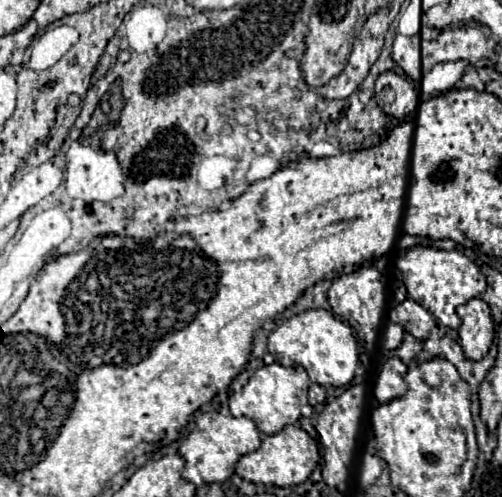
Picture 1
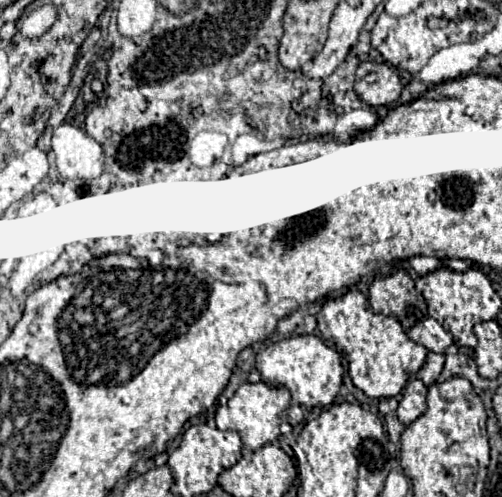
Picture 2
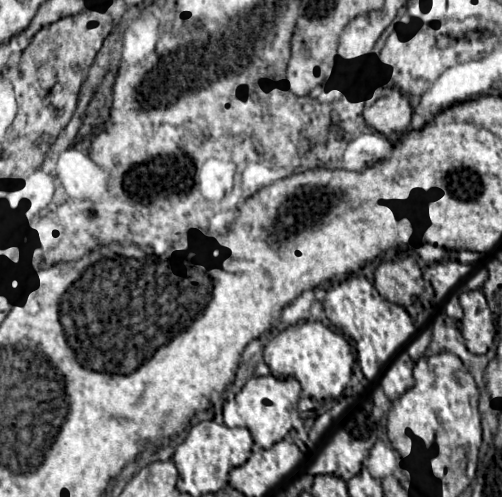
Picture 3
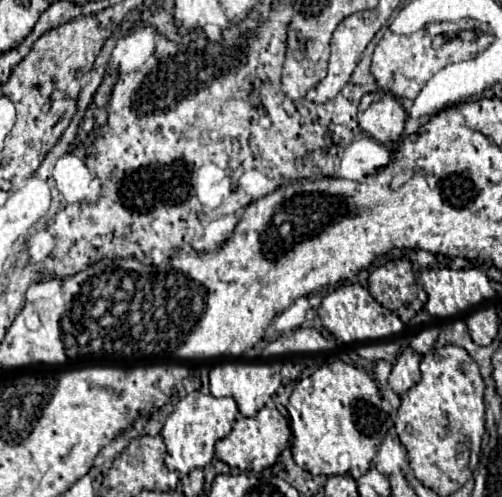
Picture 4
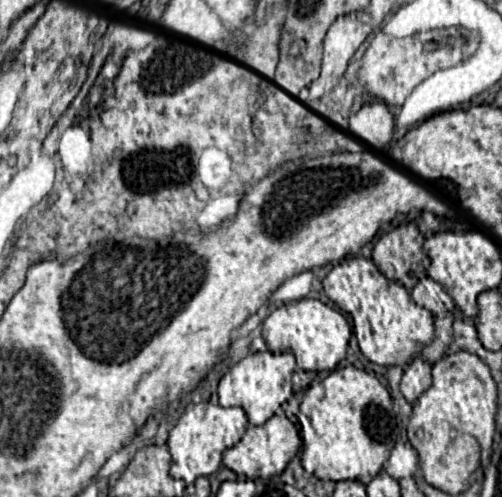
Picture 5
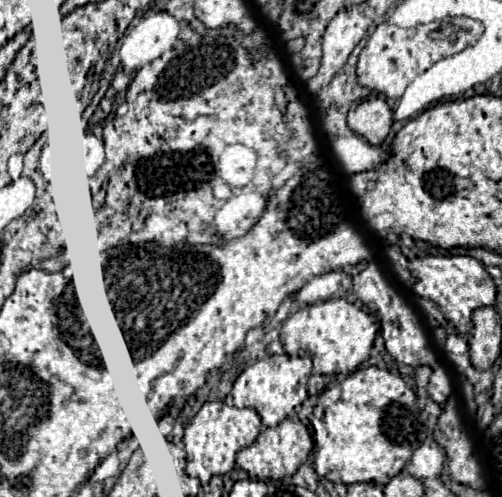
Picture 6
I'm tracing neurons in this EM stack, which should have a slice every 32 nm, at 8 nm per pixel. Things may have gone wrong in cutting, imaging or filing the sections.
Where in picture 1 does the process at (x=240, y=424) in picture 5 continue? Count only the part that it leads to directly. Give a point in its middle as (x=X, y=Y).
(x=219, y=439)

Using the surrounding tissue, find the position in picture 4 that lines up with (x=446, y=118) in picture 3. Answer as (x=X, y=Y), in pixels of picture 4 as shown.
(x=439, y=121)

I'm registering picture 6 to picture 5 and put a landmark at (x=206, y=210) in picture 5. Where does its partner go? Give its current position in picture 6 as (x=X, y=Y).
(x=226, y=208)

